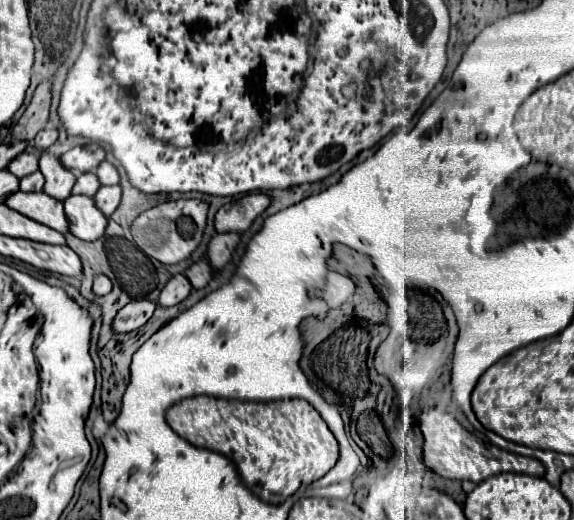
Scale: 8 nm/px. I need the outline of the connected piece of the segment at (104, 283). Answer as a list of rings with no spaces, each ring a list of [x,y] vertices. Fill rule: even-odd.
[[[96,276],[94,278],[94,284],[92,284],[92,292],[96,296],[102,296],[102,294],[108,294],[112,290],[112,282],[106,278],[106,276]]]

